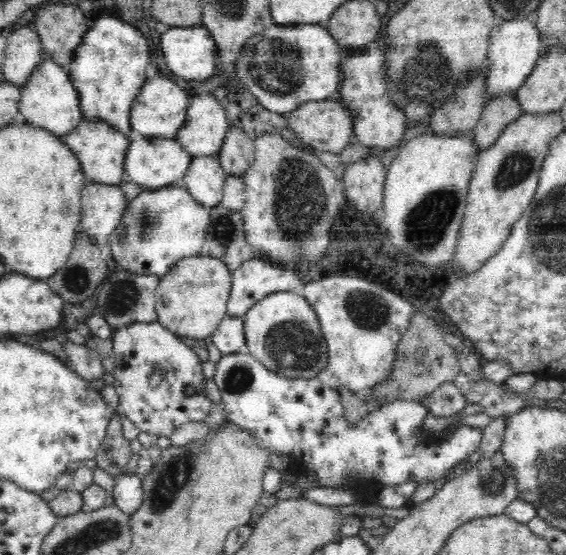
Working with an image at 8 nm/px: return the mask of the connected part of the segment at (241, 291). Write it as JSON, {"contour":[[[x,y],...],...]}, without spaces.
{"contour":[[[256,256],[244,261],[231,273],[232,286],[227,304],[227,314],[241,317],[265,296],[290,291],[302,284],[296,269],[276,266],[270,260]]]}

